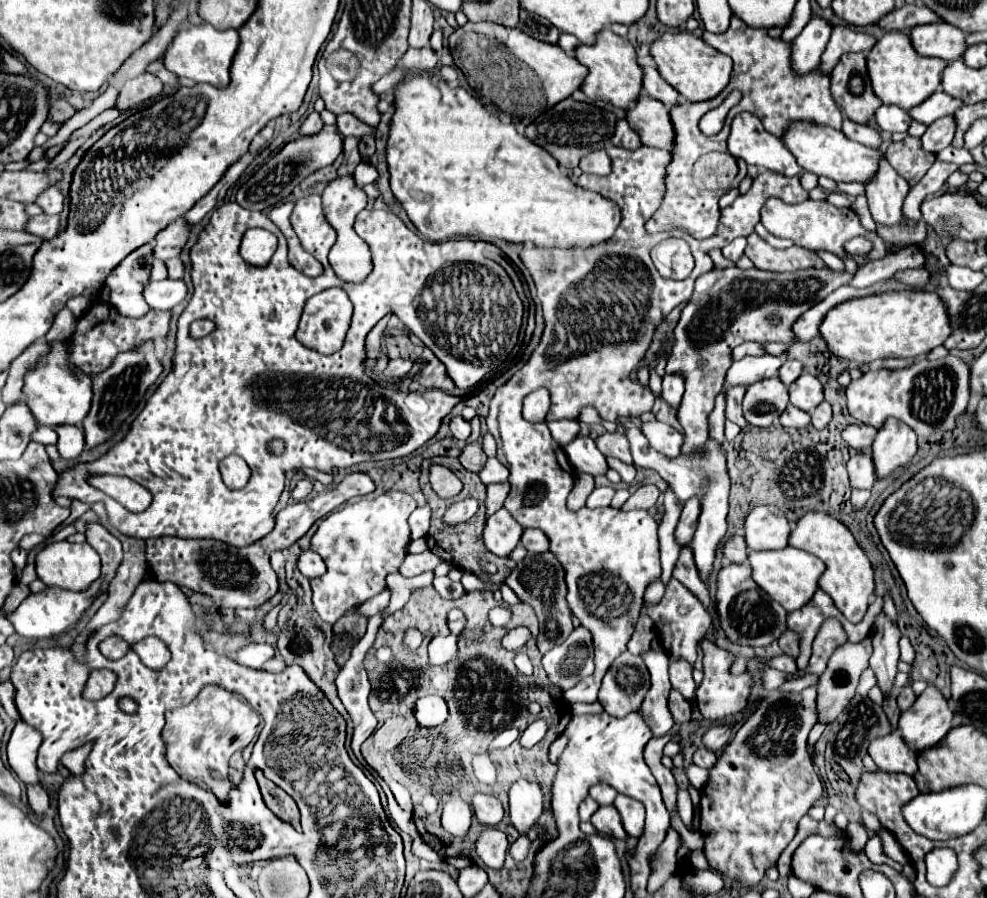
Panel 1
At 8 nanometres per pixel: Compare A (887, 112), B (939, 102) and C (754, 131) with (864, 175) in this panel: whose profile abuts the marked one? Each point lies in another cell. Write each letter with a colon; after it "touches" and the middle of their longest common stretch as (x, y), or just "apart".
A: apart
B: apart
C: touches (792, 154)

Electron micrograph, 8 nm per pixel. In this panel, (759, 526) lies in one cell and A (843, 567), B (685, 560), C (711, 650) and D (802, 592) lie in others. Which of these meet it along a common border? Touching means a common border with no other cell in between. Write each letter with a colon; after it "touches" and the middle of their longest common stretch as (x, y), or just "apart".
A: touches (788, 535)
B: apart
C: apart
D: touches (768, 549)

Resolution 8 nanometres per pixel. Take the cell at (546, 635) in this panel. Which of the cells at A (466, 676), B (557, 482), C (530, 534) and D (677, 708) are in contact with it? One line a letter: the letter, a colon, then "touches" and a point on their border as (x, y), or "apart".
A: touches (538, 624)
B: touches (565, 580)
C: touches (538, 553)
D: apart

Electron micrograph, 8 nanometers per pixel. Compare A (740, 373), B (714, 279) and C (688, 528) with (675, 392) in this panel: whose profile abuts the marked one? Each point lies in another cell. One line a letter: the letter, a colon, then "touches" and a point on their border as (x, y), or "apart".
A: apart
B: touches (684, 385)
C: apart

